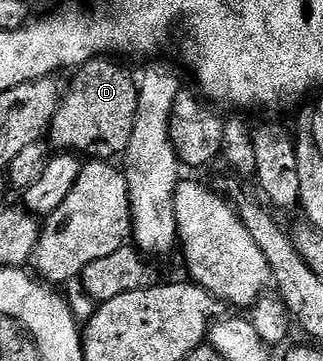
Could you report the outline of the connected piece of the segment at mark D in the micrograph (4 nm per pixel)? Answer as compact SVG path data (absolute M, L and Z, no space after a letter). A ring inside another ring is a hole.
M100 57L97 59L91 60L90 63L84 63L81 70L78 72L79 75L75 80L71 83L71 88L64 90L62 92L60 101L59 101L59 111L53 117L53 121L51 122L49 128L49 139L51 135L51 143L50 146L52 148L58 149L63 153L80 153L79 151L87 151L86 158L91 161L115 161L118 160L125 153L125 149L129 145L129 137L133 137L133 121L137 117L137 101L139 100L139 84L137 82L136 76L131 76L129 72L126 71L125 68L122 67L122 62L116 61L111 57Z

